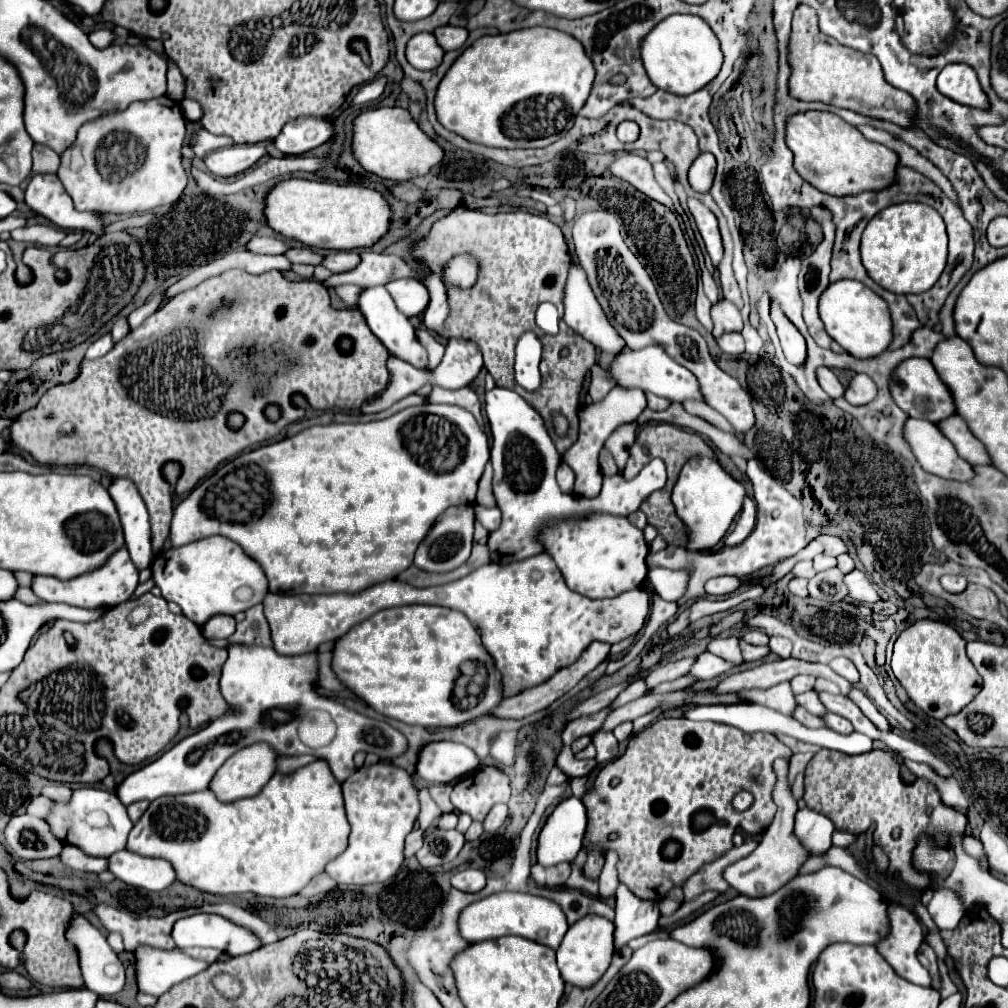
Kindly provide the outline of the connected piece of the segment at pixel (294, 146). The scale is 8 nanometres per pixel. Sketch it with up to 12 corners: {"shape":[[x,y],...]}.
{"shape":[[299,116],[283,126],[275,146],[297,156],[325,144],[329,118]]}

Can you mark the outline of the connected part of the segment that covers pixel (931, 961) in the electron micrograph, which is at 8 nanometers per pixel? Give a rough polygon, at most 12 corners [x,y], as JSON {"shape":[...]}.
{"shape":[[924,942],[919,960],[933,976],[933,988],[939,990],[937,956]]}

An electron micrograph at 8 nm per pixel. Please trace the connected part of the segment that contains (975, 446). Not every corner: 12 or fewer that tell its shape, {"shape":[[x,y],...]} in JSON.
{"shape":[[955,416],[939,422],[957,452],[973,466],[991,464],[987,448]]}

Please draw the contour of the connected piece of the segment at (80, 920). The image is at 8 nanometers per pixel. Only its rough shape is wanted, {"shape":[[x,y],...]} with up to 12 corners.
{"shape":[[75,916],[77,946],[85,988],[121,992],[125,968],[95,926]]}

